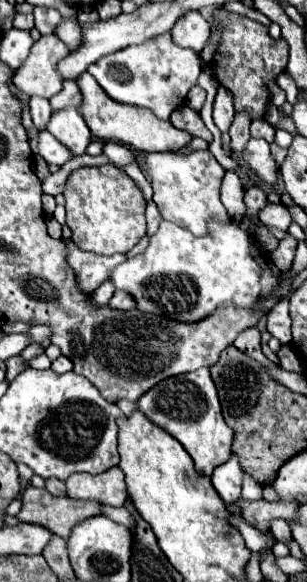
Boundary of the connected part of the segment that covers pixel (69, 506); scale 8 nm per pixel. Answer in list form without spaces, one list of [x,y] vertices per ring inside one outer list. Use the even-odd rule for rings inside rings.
[[[28,487],[24,491],[22,503],[22,511],[18,513],[20,521],[44,525],[62,539],[68,539],[70,529],[78,521],[100,515],[100,503],[76,501],[70,497],[54,497],[46,489],[36,487]]]

